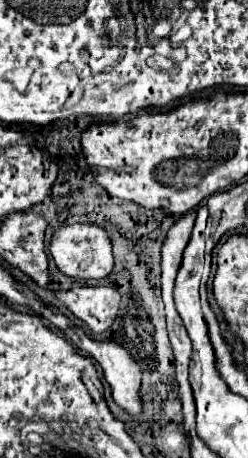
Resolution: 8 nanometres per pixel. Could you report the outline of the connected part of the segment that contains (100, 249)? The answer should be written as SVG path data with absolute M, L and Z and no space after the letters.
M72 224L62 226L54 232L50 253L57 264L57 268L75 278L105 278L113 268L112 244L103 228L95 224Z

